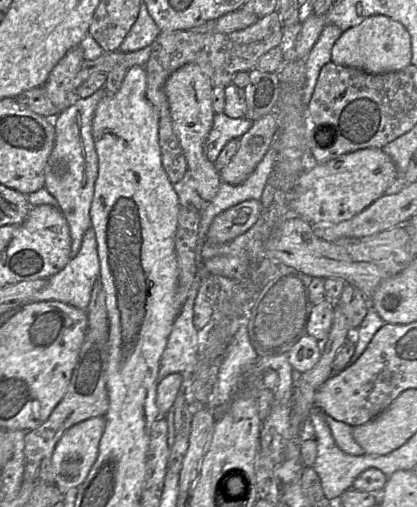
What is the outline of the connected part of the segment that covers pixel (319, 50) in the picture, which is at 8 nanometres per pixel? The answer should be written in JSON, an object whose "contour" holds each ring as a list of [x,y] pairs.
{"contour":[[[327,25],[308,55],[305,61],[306,82],[303,88],[305,105],[308,105],[311,100],[321,69],[331,62],[332,48],[342,33],[336,25]]]}

